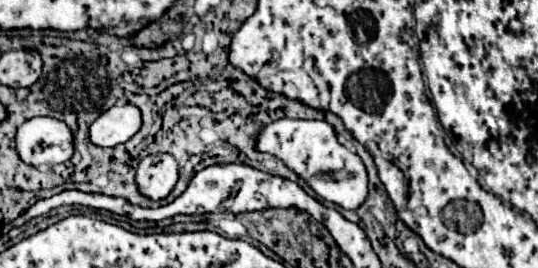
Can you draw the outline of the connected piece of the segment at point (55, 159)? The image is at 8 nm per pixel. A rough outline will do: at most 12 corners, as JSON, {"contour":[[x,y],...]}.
{"contour":[[54,118],[26,120],[16,152],[28,166],[72,158],[72,132]]}

